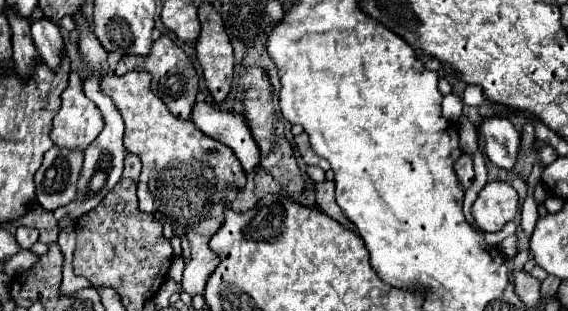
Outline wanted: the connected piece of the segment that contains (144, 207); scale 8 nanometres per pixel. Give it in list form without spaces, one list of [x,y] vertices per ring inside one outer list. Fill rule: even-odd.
[[[130,71],[120,77],[106,75],[102,77],[102,91],[112,97],[124,117],[124,147],[142,159],[142,173],[138,179],[140,211],[158,211],[164,221],[170,223],[174,235],[182,241],[182,289],[196,295],[204,291],[206,279],[218,267],[218,255],[210,251],[208,241],[224,223],[228,201],[224,201],[222,195],[228,187],[242,191],[246,173],[230,147],[198,131],[190,119],[174,117],[162,99],[150,91],[150,79],[146,71]]]

